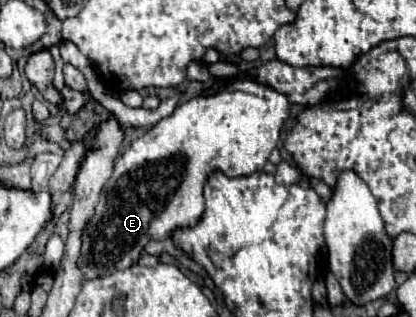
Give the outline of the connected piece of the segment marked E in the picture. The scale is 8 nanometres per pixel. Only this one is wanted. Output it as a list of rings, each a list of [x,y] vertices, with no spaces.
[[[249,77],[233,81],[231,85],[227,85],[225,89],[221,89],[221,91],[215,93],[215,95],[207,95],[207,97],[199,95],[199,97],[193,97],[193,99],[189,99],[189,101],[177,105],[175,111],[173,111],[169,117],[161,119],[151,131],[147,131],[143,137],[135,139],[135,141],[131,143],[131,147],[127,147],[125,153],[117,159],[115,171],[113,171],[111,179],[103,185],[103,189],[101,189],[101,193],[99,193],[99,203],[95,205],[95,215],[87,221],[87,225],[85,225],[85,229],[83,229],[83,245],[81,245],[81,255],[79,255],[79,259],[77,259],[77,267],[81,269],[83,277],[85,277],[85,279],[97,279],[97,277],[111,275],[111,273],[115,273],[115,271],[119,271],[119,269],[127,269],[127,267],[131,267],[131,265],[137,263],[137,259],[139,259],[141,251],[145,249],[145,243],[147,243],[147,241],[151,241],[151,239],[155,239],[155,241],[165,241],[165,239],[171,237],[173,231],[177,231],[177,229],[181,229],[181,227],[195,227],[195,225],[199,223],[203,211],[205,211],[203,187],[205,187],[209,175],[211,175],[213,171],[221,171],[221,173],[225,173],[227,177],[241,177],[241,175],[251,175],[251,173],[255,173],[255,171],[261,171],[263,165],[265,165],[267,159],[269,159],[269,153],[275,149],[275,145],[277,145],[277,141],[279,141],[279,133],[281,133],[281,127],[283,127],[283,123],[285,123],[287,117],[289,117],[289,101],[285,99],[285,95],[277,95],[277,91],[269,91],[269,87],[259,85],[255,79],[249,79]]]

